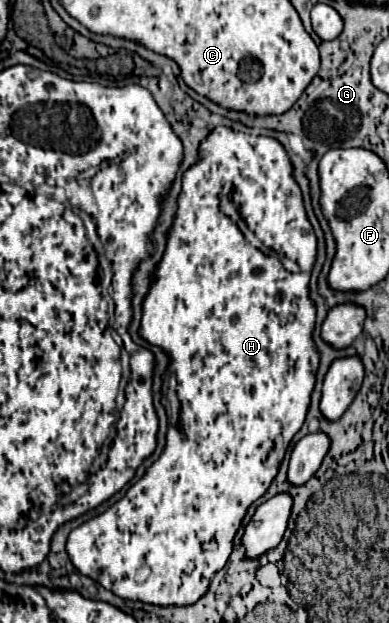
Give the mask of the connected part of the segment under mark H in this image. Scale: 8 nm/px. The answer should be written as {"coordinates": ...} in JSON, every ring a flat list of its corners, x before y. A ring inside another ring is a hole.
{"coordinates":[[218,125,206,135,206,139,202,139,202,145,198,147,198,155,200,155,198,161,194,165,190,165,190,169,186,169,182,175,182,193,178,195,178,211,176,211,176,217,174,217,170,231,166,233,166,251,164,251,162,259,158,261,158,265,154,267,150,289,142,301,142,321,138,327,138,335,144,341,148,341,150,345,160,347,168,355,172,367,176,369,176,381,178,381,176,393,180,399,180,425,168,427,166,447,164,447,162,455,146,469,144,477,138,483,130,485,126,495,120,501,116,501,112,507,108,507,104,513,92,517,90,521,72,529,72,533,68,535,68,541,66,541,66,553,70,555,70,561,74,563,74,567,82,575,94,579,104,589,112,591,114,595,118,595,122,599,144,601,144,603,152,603,152,605,160,605,160,607,194,605,200,597,204,597,208,593,210,579,214,577,214,573,218,573,226,565,226,561,232,553,234,537,242,525,242,519,244,519,248,507,266,493,266,489,270,487,270,483,274,481,274,477,278,473,278,467,284,459,284,453,286,453,292,437,298,433,298,429,304,423,304,417,306,417,308,407,310,407,312,389,316,383,316,371,320,365,320,353,318,353,316,343,314,343,316,305,310,299,310,273,312,273,312,267,314,267,316,255,318,255,318,239,316,239,312,223,308,221,304,201,302,201,302,189,294,179,294,167,292,167,292,161,286,153,284,145,274,137,246,135,246,133,236,131,232,127],[228,179,232,179,232,183,234,183,232,193,230,193,232,203,238,207,240,215,244,217,248,227,254,231,254,235,258,235,258,239,264,243,264,247,268,249,266,253,252,247,244,239,240,229,218,211,216,195,222,189,222,183],[140,565,148,565,152,569,150,577,144,583,134,581,134,573]]}

